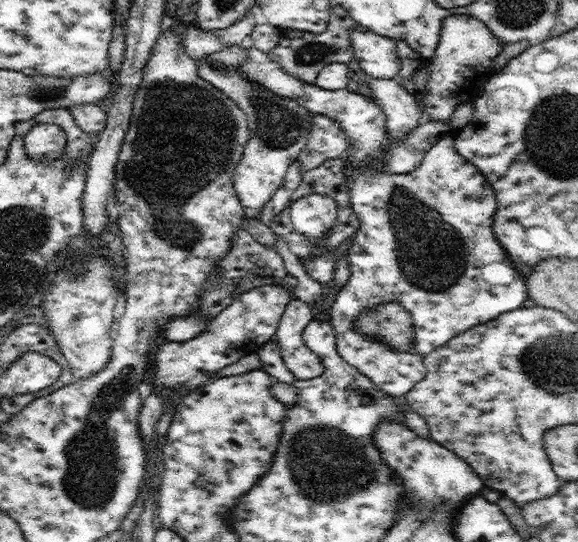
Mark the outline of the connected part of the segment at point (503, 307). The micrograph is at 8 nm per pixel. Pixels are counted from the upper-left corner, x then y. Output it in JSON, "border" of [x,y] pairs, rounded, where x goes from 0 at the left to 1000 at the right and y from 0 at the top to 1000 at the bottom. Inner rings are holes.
{"border":[[[439,87],[426,90],[426,109],[415,116],[415,137],[471,173],[516,188],[542,210],[574,218],[606,258],[609,282],[597,292],[593,321],[599,323],[606,376],[623,417],[614,428],[612,443],[606,446],[609,450],[599,472],[606,513],[587,531],[564,583],[581,614],[581,638],[588,657],[631,692],[651,718],[675,732],[697,734],[739,694],[739,681],[730,668],[734,657],[751,646],[775,642],[789,616],[849,592],[881,572],[893,572],[915,550],[908,509],[889,494],[882,470],[869,459],[867,445],[858,443],[851,423],[860,384],[855,349],[841,327],[789,279],[784,247],[765,255],[740,275],[727,299],[728,306],[715,317],[678,321],[671,314],[649,314],[647,303],[664,295],[671,244],[668,212],[657,190],[644,177],[602,164],[567,166],[547,155],[533,155],[500,138],[464,98]],[[671,557],[689,557],[713,579],[716,640],[709,648],[690,648],[685,640],[675,640],[616,607],[623,579],[637,576],[644,565]]]}

